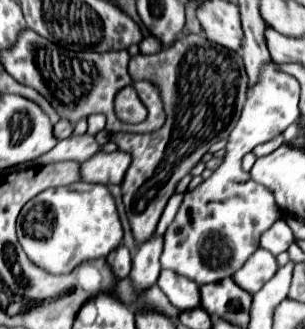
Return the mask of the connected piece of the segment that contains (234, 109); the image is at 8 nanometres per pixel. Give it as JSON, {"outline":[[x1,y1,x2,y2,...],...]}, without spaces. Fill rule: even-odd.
{"outline":[[185,35,155,55,139,53,131,57,129,75,133,81,147,79,157,83,167,111,167,123,155,133,111,135,111,141,115,141,121,151,133,155,121,189,135,241,143,243,155,233,159,217,169,197,175,193,177,183,191,173,213,143,229,137,247,101,249,85,247,73,243,73,243,57,201,35]]}

